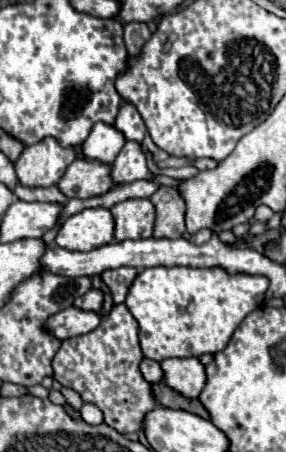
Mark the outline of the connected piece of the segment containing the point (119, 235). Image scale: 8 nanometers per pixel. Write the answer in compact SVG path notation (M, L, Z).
M128 198L124 202L114 204L110 212L116 222L116 232L114 232L116 242L140 240L152 236L156 210L148 198Z

